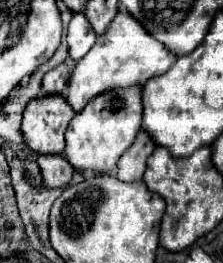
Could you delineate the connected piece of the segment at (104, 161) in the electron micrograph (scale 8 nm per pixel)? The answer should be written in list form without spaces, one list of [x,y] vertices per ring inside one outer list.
[[[112,91],[112,95],[100,95],[100,99],[92,99],[92,103],[88,103],[88,107],[84,107],[84,111],[80,111],[80,115],[74,115],[72,123],[68,125],[68,129],[66,129],[66,149],[64,149],[62,155],[68,159],[68,163],[76,171],[82,171],[82,173],[84,171],[94,171],[94,173],[102,175],[102,173],[114,171],[118,159],[132,145],[132,139],[140,131],[140,111],[142,111],[140,91]]]

